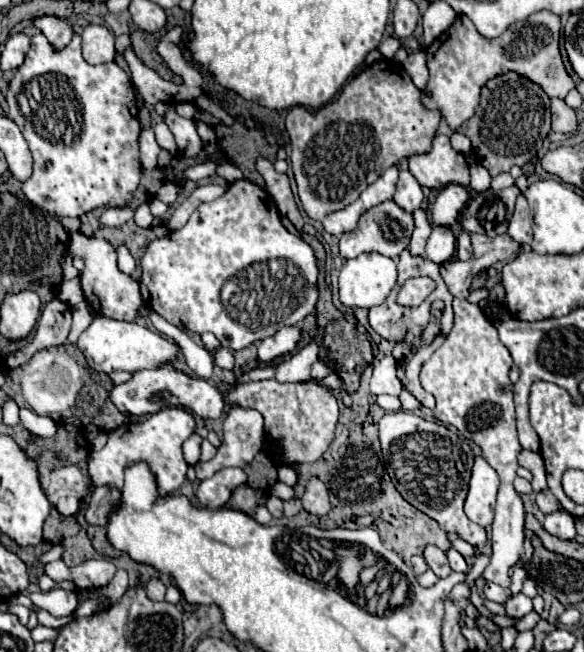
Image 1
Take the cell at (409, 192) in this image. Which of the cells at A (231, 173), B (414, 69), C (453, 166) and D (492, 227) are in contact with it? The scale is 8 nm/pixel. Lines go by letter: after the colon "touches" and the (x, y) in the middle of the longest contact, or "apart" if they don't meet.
A: apart
B: apart
C: touches (414, 177)
D: apart

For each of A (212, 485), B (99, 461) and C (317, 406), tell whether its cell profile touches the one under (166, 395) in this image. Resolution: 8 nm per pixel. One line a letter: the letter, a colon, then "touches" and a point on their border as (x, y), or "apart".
A: apart
B: touches (173, 406)
C: touches (223, 393)

